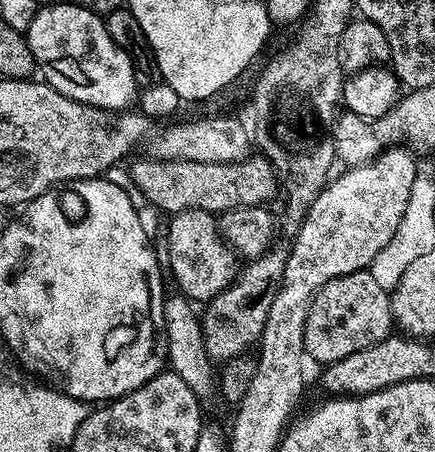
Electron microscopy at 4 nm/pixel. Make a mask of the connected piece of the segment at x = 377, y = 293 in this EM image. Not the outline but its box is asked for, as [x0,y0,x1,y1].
[304,269,394,363]

